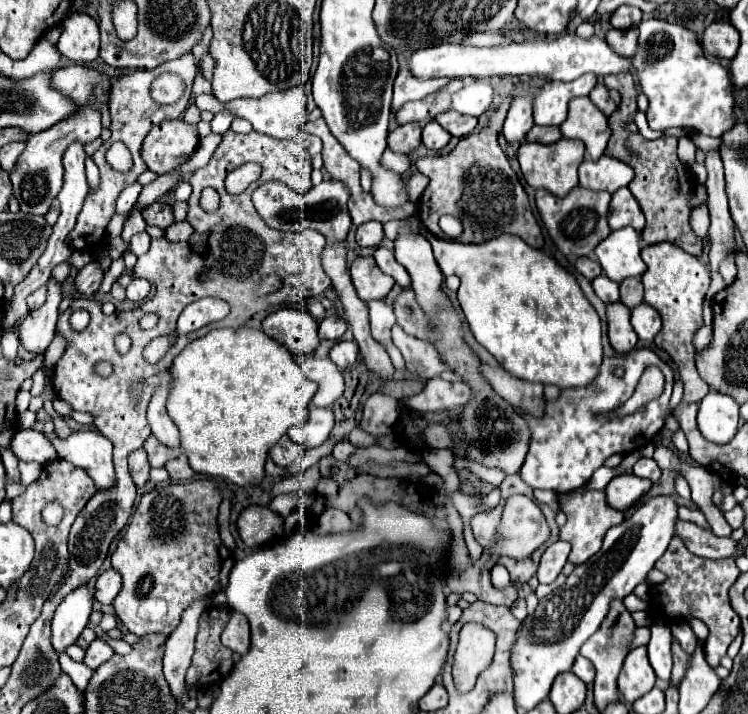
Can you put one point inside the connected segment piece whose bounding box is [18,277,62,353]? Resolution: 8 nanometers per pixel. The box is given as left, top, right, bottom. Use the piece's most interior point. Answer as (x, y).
(36, 331)

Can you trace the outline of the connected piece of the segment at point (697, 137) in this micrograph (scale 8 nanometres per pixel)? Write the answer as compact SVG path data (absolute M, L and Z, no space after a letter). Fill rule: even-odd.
M690 133L690 139L696 143L698 149L702 149L704 153L710 151L710 149L718 149L718 139L712 139L712 137L706 137L702 133Z

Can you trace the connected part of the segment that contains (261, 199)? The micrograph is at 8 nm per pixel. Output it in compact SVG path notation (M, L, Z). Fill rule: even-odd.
M270 181L270 183L260 185L254 191L252 201L254 201L256 211L264 217L264 221L270 227L276 227L280 231L294 231L294 221L300 221L304 227L320 231L328 243L340 243L346 239L350 225L352 225L350 215L348 215L348 207L346 207L348 197L350 197L348 187L338 183L338 181L322 181L320 185L312 187L304 195L296 195L284 183Z

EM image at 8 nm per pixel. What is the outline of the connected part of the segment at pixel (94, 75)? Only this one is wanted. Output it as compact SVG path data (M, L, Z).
M70 65L54 71L50 85L66 95L74 105L84 105L92 101L92 89L96 85L108 87L108 81L94 69L88 69L84 65Z

